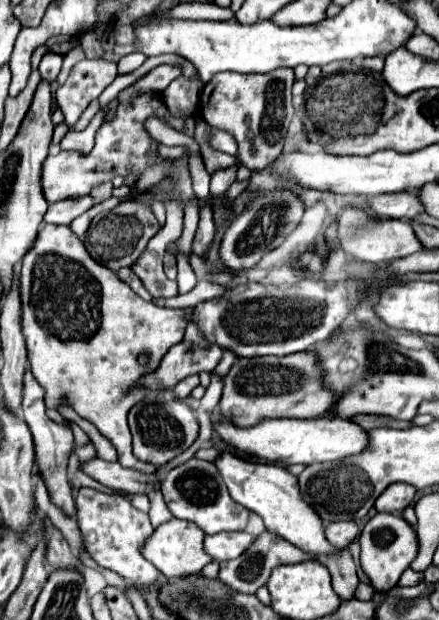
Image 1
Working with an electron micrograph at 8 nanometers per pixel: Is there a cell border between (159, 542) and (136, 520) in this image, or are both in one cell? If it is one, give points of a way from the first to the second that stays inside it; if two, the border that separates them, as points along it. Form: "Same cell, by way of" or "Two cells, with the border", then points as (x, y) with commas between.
Two cells, with the border (155, 530), (146, 541), (142, 553), (149, 562), (154, 564), (154, 567), (161, 574)

